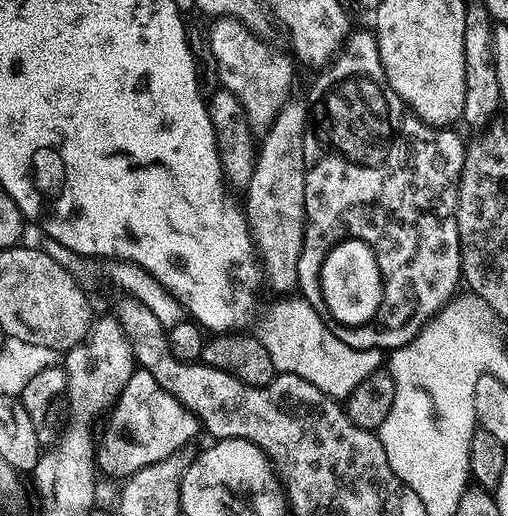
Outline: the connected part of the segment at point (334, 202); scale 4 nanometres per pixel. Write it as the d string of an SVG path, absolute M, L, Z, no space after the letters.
M358 31L351 32L348 36L347 41L344 43L344 47L341 50L340 56L337 56L330 66L327 66L322 72L317 74L318 79L313 83L310 89L310 103L308 102L308 107L310 110L310 124L307 129L304 130L304 238L302 239L302 255L298 255L298 293L303 300L310 302L315 309L320 310L322 307L322 290L324 290L324 275L320 273L322 271L322 263L326 263L332 253L338 249L338 243L346 243L351 246L355 241L361 241L366 248L372 249L372 257L370 257L371 264L378 267L378 287L382 287L382 307L377 307L376 312L370 322L371 327L361 327L358 329L351 329L346 331L346 325L333 324L332 330L334 335L338 335L338 339L342 339L342 343L346 343L350 347L355 349L378 349L381 351L391 351L394 349L401 349L406 343L410 343L412 340L420 334L421 329L428 324L429 321L435 317L436 313L447 306L448 302L453 300L457 296L456 288L461 288L462 285L462 274L460 271L460 240L458 239L458 219L456 218L456 208L458 207L458 199L460 198L460 176L462 175L462 167L464 166L464 150L466 148L465 138L460 138L458 134L455 133L455 128L444 127L439 131L434 131L433 126L424 122L420 117L412 112L407 105L401 101L400 96L394 92L393 88L390 87L390 83L386 79L384 68L382 67L380 49L377 47L377 41L375 34L373 32Z

